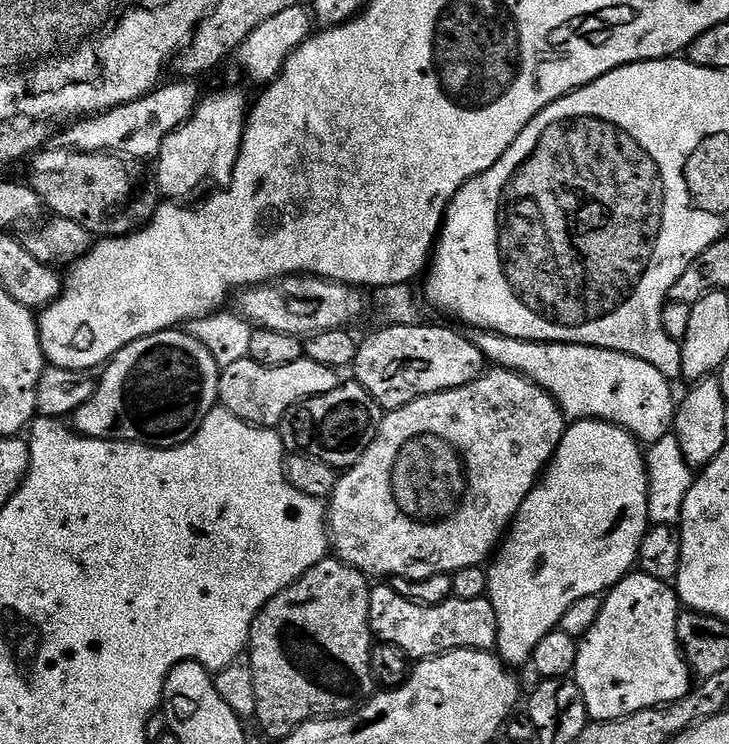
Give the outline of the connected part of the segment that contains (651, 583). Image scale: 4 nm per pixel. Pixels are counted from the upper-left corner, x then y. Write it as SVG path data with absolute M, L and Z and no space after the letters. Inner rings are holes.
M639 570L625 576L603 597L600 613L594 622L594 626L590 626L590 630L579 641L576 671L574 673L576 685L578 690L582 690L582 698L586 702L586 710L593 721L620 720L623 716L633 716L635 712L641 712L647 708L659 708L666 704L672 704L692 691L694 687L694 679L692 680L694 672L690 667L689 661L687 659L684 661L684 652L680 649L680 636L676 633L676 623L680 620L680 612L682 613L682 605L677 597L675 587L671 583L653 576L647 576L645 572Z

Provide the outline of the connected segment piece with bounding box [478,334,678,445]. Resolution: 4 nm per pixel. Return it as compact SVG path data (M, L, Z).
M495 334L481 335L478 345L485 359L493 365L507 368L510 372L519 372L527 376L533 384L543 388L555 398L556 404L564 411L569 421L606 420L609 424L617 424L632 433L645 445L652 444L658 438L669 435L674 428L674 417L678 407L672 401L673 385L664 376L662 370L649 361L629 352L616 352L610 348L596 348L593 344L554 344L534 340L515 340L509 336Z

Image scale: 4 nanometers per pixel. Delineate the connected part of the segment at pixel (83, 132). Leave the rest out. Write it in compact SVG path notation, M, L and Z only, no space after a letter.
M180 78L175 82L177 84L165 83L156 87L149 96L140 100L111 108L108 112L77 119L72 124L76 124L73 128L65 127L60 132L64 137L64 144L74 144L79 148L104 148L104 144L108 144L108 148L123 148L127 156L137 162L142 162L145 152L159 154L157 146L162 146L162 142L172 131L192 117L193 110L202 99L202 91L196 85L199 83L188 78Z

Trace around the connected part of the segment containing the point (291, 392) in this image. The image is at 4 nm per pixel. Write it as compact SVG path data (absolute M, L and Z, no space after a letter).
M247 358L222 368L219 380L219 403L227 412L233 412L247 424L261 428L276 428L295 404L310 396L326 394L342 382L337 369L331 364L319 364L311 358L301 358L289 364L262 364Z

